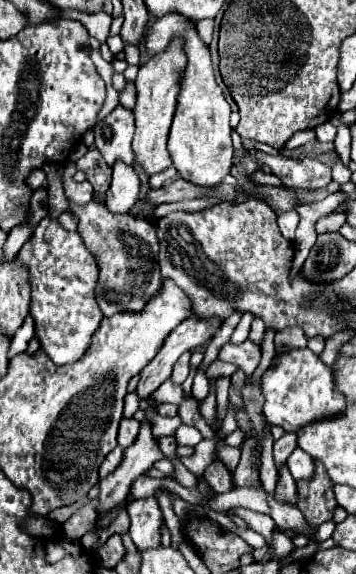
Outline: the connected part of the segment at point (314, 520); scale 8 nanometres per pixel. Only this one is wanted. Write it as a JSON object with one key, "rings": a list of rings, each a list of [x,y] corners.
{"rings":[[[315,459],[315,479],[307,479],[307,483],[297,483],[297,507],[307,519],[311,529],[317,529],[321,523],[331,521],[337,501],[333,495],[335,483],[329,479],[323,463]]]}

